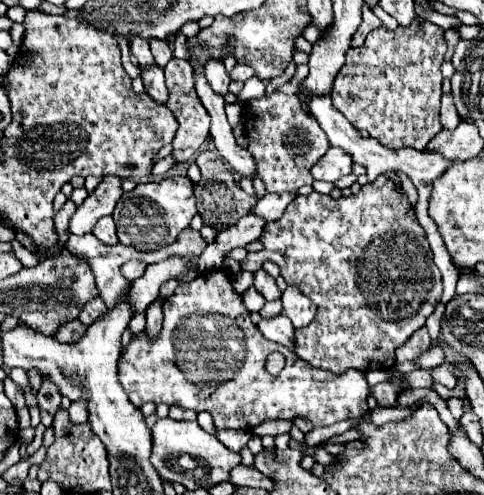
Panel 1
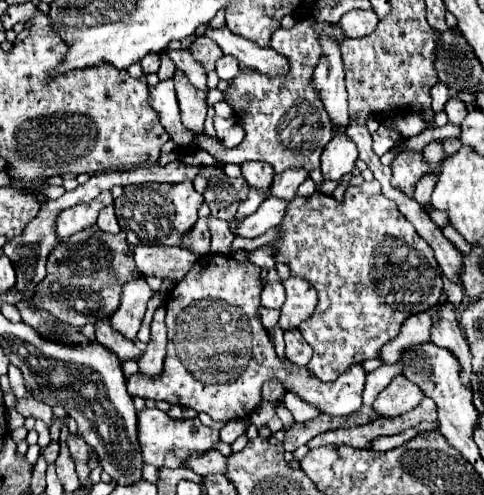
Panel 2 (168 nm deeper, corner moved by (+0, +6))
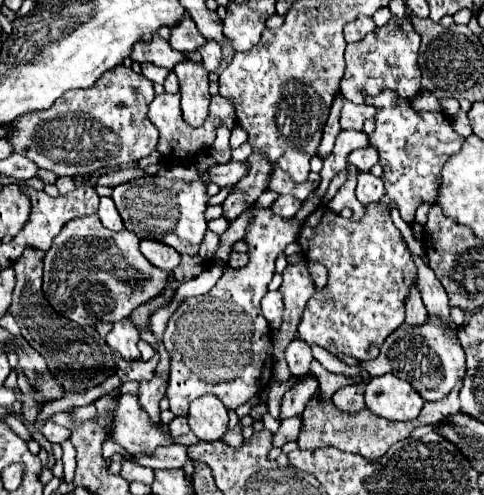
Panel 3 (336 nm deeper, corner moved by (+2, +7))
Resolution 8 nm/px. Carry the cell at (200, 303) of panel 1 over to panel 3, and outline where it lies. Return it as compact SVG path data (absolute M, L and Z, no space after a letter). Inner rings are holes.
M250 204L248 210L252 212L250 230L268 230L268 234L260 234L260 232L250 234L250 262L240 270L232 270L228 266L208 294L184 300L164 330L162 344L170 354L170 384L166 396L168 396L169 408L176 416L186 416L190 402L204 394L214 394L224 402L228 410L236 410L240 404L260 394L266 388L266 384L270 384L271 329L268 328L266 318L262 316L260 300L268 292L270 278L274 276L274 262L286 248L286 220L276 216L270 208L256 208L256 204Z

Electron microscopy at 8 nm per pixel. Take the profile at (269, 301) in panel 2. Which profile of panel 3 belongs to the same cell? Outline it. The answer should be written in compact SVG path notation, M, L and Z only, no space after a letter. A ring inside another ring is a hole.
M268 292L262 298L262 312L272 330L278 330L278 326L282 326L282 296L280 296L280 292Z

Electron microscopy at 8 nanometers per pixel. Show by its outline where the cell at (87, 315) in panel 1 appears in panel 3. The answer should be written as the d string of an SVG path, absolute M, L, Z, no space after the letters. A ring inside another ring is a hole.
M154 354L154 358L150 362L144 362L144 360L136 360L136 364L122 364L122 360L116 360L118 364L118 378L122 382L128 382L128 380L152 380L154 378L154 370L156 370L156 364L158 364L158 354Z

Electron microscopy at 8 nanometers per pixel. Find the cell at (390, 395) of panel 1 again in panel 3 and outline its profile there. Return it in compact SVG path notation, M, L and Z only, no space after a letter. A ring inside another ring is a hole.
M376 376L366 386L366 406L386 420L414 420L424 400L404 380L396 376Z

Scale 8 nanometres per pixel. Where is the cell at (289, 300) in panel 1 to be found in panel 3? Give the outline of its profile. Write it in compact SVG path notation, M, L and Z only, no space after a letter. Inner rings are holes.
M306 262L286 266L282 274L284 282L280 286L280 294L284 300L284 324L280 330L274 332L274 378L288 380L290 370L284 360L284 348L294 340L296 328L302 320L302 312L310 296L314 294L312 278L306 270Z

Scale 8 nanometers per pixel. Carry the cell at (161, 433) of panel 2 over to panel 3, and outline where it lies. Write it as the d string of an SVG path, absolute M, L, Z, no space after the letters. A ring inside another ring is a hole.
M120 394L118 406L112 412L108 428L110 440L126 448L128 454L150 454L156 446L170 444L170 436L160 426L150 426L142 408L138 408L138 396Z

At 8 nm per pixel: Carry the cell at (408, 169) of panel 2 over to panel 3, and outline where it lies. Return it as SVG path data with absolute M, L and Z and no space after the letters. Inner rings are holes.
M382 90L378 96L366 96L366 104L376 108L376 130L370 134L370 146L378 150L380 166L384 168L384 196L382 204L390 210L394 204L406 224L414 222L416 208L422 204L436 204L442 184L440 170L446 160L462 148L464 138L452 130L450 118L444 112L418 112L410 100L400 98L396 92Z

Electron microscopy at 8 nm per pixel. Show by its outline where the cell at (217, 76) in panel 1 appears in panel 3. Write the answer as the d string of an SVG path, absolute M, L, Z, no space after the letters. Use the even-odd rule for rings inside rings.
M184 16L172 30L170 30L170 38L168 38L170 46L174 50L180 52L196 52L206 38L200 34L200 30L196 28L194 20L190 16Z

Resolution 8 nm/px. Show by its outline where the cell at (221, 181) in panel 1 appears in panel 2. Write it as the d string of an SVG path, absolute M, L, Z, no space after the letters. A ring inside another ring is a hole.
M222 175L208 181L204 201L208 203L212 217L230 221L236 215L238 205L246 199L246 195L248 195L248 183L244 181L244 177L230 179Z

